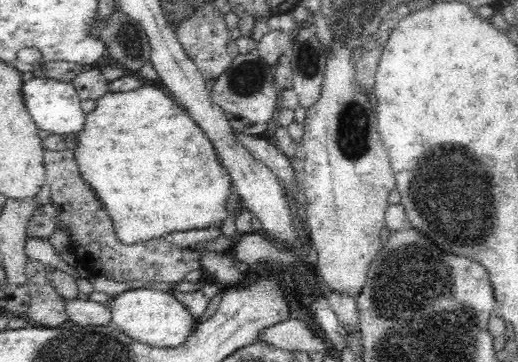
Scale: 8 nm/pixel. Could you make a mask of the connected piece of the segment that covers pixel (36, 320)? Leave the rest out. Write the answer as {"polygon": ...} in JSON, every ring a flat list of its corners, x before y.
{"polygon":[[29,259,25,270,31,295,27,320,33,326,50,329,65,325,70,320,65,310,65,302,47,280,47,271,55,271,55,268]]}

